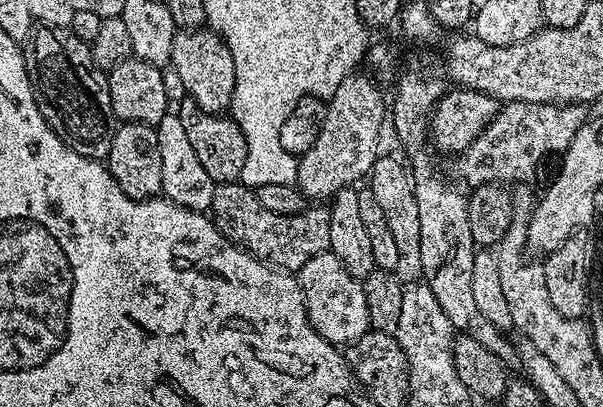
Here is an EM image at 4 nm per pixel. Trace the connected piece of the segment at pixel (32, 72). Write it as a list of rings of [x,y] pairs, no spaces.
[[[37,26],[23,51],[25,69],[33,87],[33,102],[41,112],[42,121],[51,126],[52,132],[64,142],[66,148],[75,150],[76,156],[86,156],[94,162],[104,161],[111,150],[111,138],[117,132],[119,121],[111,110],[111,94],[106,77],[93,61],[92,47],[68,28]]]

